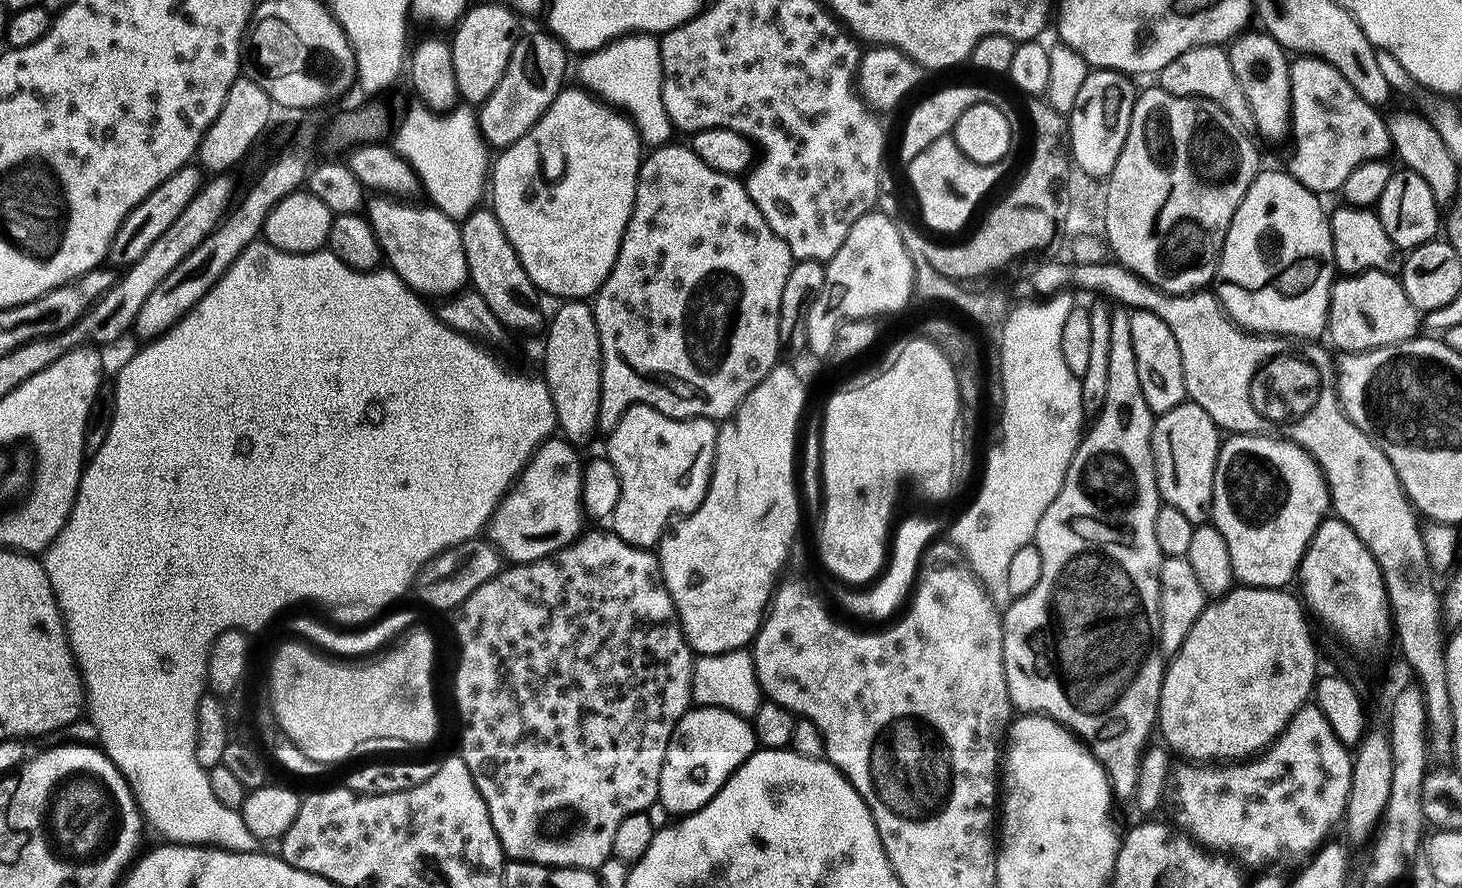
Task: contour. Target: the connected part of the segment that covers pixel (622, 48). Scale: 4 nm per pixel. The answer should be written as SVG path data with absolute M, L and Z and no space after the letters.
M637 34L607 44L599 52L589 52L580 64L580 80L597 100L611 104L624 113L640 131L641 141L656 150L673 139L674 129L666 114L666 102L662 102L662 54L660 40L654 36Z

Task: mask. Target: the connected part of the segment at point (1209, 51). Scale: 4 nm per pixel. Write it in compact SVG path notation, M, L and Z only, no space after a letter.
M1202 47L1188 51L1159 73L1158 84L1165 92L1174 94L1175 97L1190 97L1214 102L1242 129L1252 130L1256 127L1252 108L1234 74L1229 53L1223 47Z

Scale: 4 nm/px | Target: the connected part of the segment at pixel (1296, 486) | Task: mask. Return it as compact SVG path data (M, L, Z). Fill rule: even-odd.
M1299 448L1297 452L1220 452L1218 454L1218 466L1214 478L1214 502L1212 503L1212 520L1214 526L1226 538L1226 546L1230 550L1230 562L1232 563L1232 575L1241 585L1250 588L1279 588L1289 587L1291 580L1297 579L1300 564L1307 553L1308 545L1319 530L1324 520L1329 519L1332 506L1332 495L1328 489L1328 483L1324 478L1324 471L1316 465L1316 460L1306 451Z

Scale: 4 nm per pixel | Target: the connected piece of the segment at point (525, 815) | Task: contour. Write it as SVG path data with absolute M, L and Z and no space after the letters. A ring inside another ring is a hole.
M589 531L587 535L576 541L571 548L554 554L545 560L533 564L517 564L503 569L500 576L485 585L479 586L474 594L466 598L458 609L460 617L456 620L456 636L460 639L460 665L456 668L456 708L460 711L460 720L464 723L464 737L460 740L459 751L466 766L470 766L470 774L486 802L490 812L490 822L504 847L504 855L509 861L531 861L546 868L580 868L600 870L607 860L613 859L614 836L618 828L628 816L647 813L650 825L657 832L669 827L672 816L664 806L659 804L660 783L662 782L662 766L666 762L666 750L672 741L678 722L687 712L691 712L694 701L691 695L674 694L672 680L681 680L684 686L691 685L692 672L696 668L696 660L687 638L684 637L679 615L671 600L670 590L664 581L659 555L647 548L635 548L615 534ZM652 680L660 683L659 692L652 689ZM659 694L668 704L672 696L672 712L668 714L646 714L646 738L642 744L614 744L614 750L604 750L604 704L612 704L612 696L640 696L640 704L656 704ZM492 748L504 748L504 760L492 753Z

